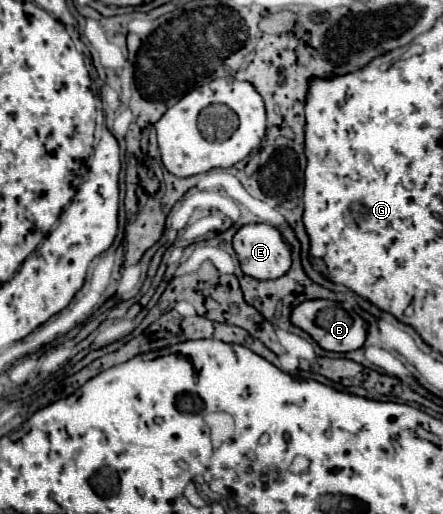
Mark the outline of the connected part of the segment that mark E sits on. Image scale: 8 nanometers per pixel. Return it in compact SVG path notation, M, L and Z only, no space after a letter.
M269 224L241 226L233 238L241 270L259 280L279 278L291 268L291 246Z

